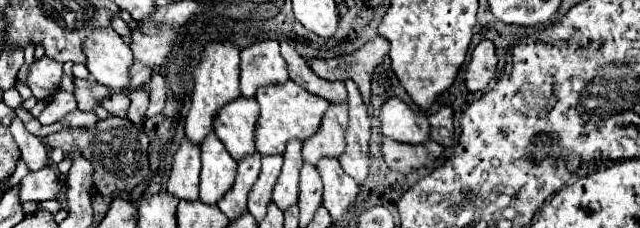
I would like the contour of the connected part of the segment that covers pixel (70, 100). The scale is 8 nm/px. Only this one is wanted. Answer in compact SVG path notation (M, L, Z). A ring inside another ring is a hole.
M60 91L54 95L54 99L46 105L46 109L40 113L38 121L42 125L52 125L56 121L62 121L72 109L76 109L76 97L68 91Z

